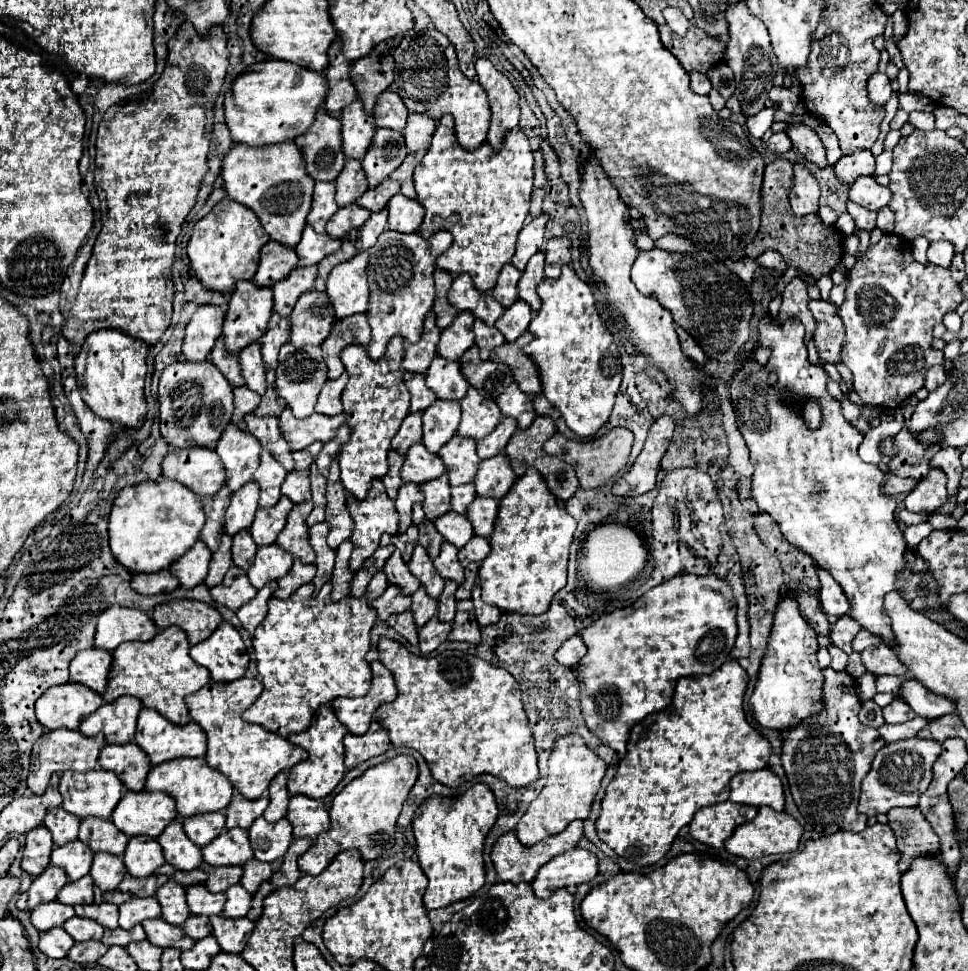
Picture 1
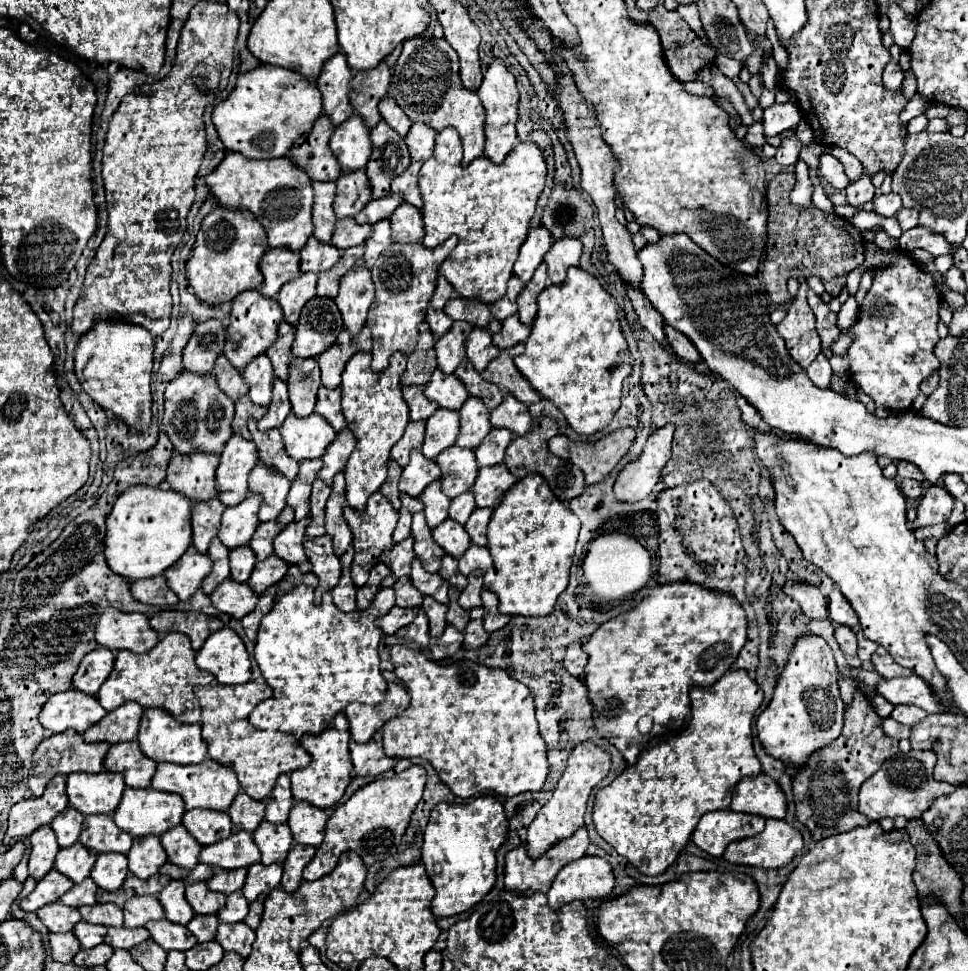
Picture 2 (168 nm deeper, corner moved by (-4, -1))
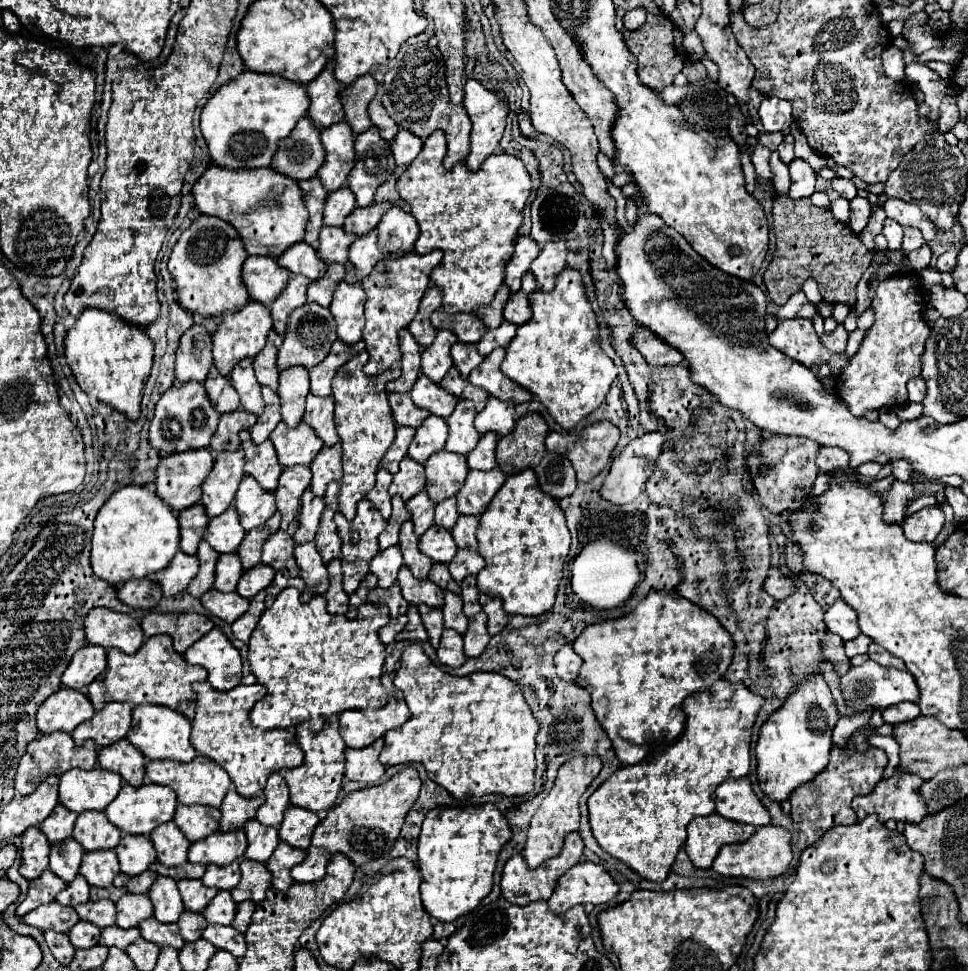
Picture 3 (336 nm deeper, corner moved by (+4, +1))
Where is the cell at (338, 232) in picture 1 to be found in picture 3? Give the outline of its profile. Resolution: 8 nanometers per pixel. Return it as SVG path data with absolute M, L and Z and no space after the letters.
M324 226L320 232L318 258L324 260L326 264L332 264L332 262L346 264L348 262L348 248L352 242L354 242L354 236L344 232L344 228Z

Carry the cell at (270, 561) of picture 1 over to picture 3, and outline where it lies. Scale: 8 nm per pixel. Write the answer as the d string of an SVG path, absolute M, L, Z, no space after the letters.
M256 564L254 568L246 570L238 582L238 594L242 598L254 598L260 590L268 588L274 580L276 572L272 568L266 568L264 564Z

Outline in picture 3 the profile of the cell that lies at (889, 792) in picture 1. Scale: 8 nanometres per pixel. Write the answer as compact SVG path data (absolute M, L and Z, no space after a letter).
M894 774L890 780L880 780L868 796L852 800L852 808L858 820L868 814L876 814L878 820L898 820L918 824L926 816L926 804L920 796L922 778L914 774Z

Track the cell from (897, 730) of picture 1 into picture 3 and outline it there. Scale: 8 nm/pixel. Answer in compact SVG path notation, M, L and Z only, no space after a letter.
M874 734L869 737L868 743L883 749L888 757L888 764L886 770L884 770L884 778L888 778L890 774L894 774L894 770L896 770L900 762L900 747L896 740L892 736Z

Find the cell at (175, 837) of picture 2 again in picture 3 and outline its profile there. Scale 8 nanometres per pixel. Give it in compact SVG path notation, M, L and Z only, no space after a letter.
M166 822L158 826L152 834L150 840L158 852L158 862L164 866L180 866L188 860L188 848L190 842L186 836L180 832L180 828L174 822Z

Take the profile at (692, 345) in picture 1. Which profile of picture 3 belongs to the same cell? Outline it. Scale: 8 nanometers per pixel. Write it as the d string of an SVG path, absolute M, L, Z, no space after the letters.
M638 326L638 330L634 332L630 342L646 358L646 362L650 366L676 366L676 364L684 362L684 356L680 356L680 352L670 348L666 342L662 342L658 336L654 336L648 328Z

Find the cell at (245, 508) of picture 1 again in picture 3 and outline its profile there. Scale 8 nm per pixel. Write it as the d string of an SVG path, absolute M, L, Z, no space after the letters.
M230 506L218 518L208 522L204 532L204 540L218 552L218 554L234 554L244 538L244 528L238 522L236 510Z

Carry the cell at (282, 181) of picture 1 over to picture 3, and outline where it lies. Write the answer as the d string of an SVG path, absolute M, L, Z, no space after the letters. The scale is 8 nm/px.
M210 166L192 188L192 196L200 214L216 216L232 224L250 256L278 258L286 248L302 240L308 212L302 192L294 180L274 172L272 168L228 170Z

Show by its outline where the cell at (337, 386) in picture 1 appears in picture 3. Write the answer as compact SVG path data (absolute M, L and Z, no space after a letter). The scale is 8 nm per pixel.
M308 394L304 422L314 430L314 434L324 442L324 446L334 446L340 440L334 426L332 396L318 398L318 396Z

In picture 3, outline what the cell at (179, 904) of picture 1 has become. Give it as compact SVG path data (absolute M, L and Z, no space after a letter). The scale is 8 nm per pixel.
M158 876L154 880L148 896L154 904L154 916L162 922L176 922L180 918L180 914L184 912L184 904L182 904L174 878Z

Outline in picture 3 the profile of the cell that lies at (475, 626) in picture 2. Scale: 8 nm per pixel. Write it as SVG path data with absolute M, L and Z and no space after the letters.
M480 612L474 618L470 618L468 630L464 634L464 652L468 658L478 658L490 642L490 634L486 628L486 614Z

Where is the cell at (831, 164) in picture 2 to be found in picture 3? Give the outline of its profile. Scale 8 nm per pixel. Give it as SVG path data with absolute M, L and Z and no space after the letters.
M836 178L836 180L832 180L830 184L832 184L832 188L834 188L834 190L836 190L842 198L846 198L846 200L852 200L852 198L856 196L856 192L858 192L852 180L842 180L842 178Z

